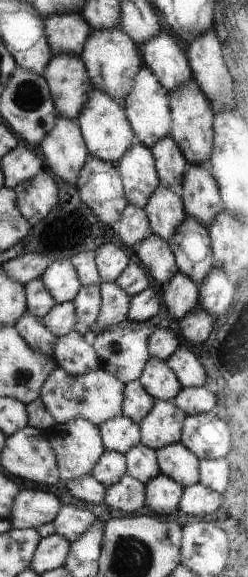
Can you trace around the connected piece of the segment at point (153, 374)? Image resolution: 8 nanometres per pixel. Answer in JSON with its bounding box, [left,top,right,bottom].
[139,357,184,401]

